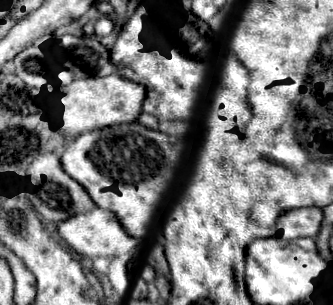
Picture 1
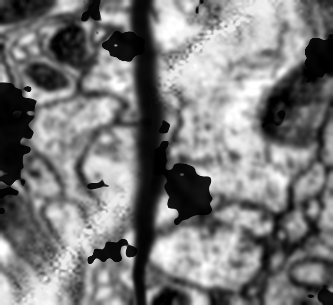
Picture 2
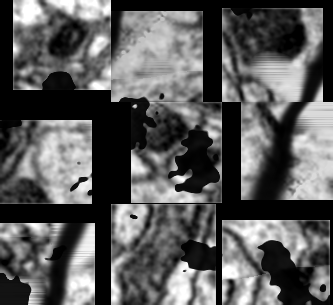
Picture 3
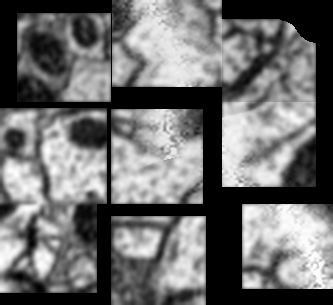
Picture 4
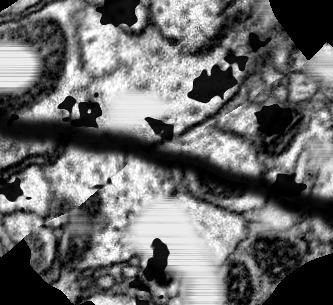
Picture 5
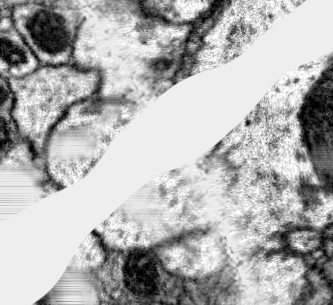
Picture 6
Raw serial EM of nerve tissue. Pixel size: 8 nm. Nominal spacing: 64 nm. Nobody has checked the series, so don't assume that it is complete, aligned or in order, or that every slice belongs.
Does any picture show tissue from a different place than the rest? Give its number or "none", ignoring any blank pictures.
none

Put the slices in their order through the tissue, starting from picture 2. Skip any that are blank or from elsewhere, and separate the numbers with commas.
2, 3, 6, 4, 5, 1

